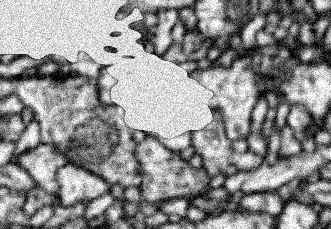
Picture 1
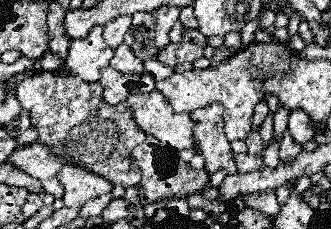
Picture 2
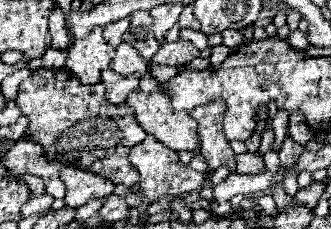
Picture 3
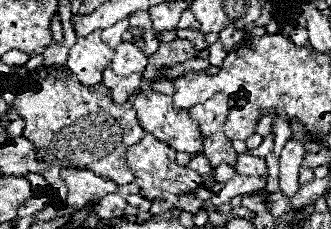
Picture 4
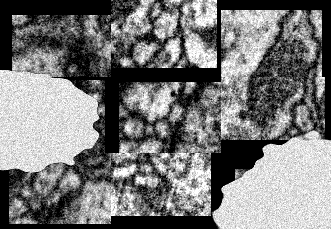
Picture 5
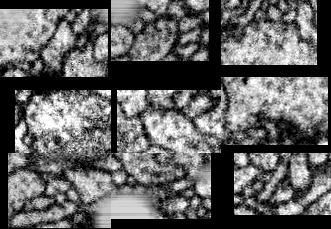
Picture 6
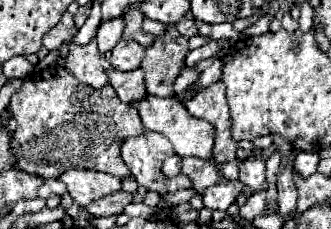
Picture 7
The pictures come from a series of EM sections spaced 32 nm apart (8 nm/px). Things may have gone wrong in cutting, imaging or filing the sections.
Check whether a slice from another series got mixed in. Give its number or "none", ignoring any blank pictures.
5

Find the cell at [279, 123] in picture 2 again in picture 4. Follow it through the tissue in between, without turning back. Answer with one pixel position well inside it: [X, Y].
[282, 130]

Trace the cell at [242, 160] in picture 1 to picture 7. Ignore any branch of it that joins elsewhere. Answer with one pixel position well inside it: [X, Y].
[252, 172]

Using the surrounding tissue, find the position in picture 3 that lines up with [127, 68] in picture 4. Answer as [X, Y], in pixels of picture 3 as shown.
[127, 68]

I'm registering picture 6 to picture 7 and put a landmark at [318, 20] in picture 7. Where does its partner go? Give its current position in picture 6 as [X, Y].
[303, 9]

